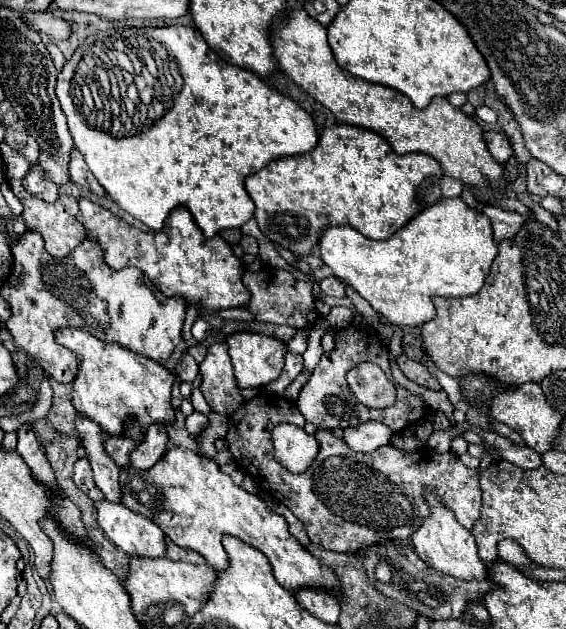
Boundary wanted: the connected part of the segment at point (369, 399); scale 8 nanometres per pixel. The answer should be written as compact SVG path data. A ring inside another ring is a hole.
M360 364L348 372L348 386L352 394L368 408L386 408L396 400L394 384L384 376L376 364Z

